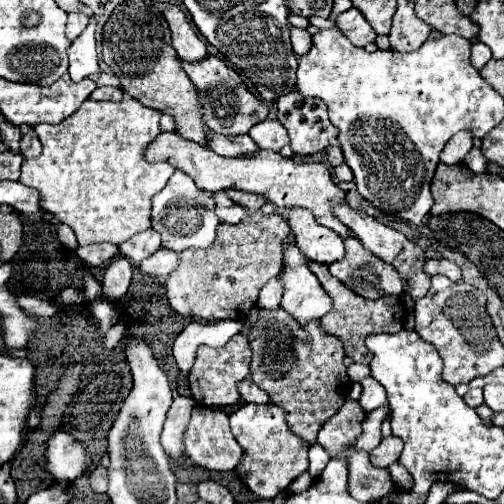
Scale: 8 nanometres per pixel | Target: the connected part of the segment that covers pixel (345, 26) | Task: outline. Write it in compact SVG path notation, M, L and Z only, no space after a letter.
M350 8L348 12L340 14L336 18L336 26L340 28L340 32L350 38L350 42L354 46L366 46L368 42L376 40L376 32L372 30L372 26L364 20L364 14L356 8Z

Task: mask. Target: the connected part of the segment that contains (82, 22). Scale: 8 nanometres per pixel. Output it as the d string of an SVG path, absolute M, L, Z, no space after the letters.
M68 14L68 24L66 24L68 40L74 40L86 26L88 26L88 16L86 14Z

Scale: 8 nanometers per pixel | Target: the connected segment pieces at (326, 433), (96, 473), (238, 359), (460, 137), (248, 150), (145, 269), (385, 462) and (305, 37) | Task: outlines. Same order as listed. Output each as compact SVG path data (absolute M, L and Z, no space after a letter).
M346 400L338 414L334 414L318 432L318 444L322 444L330 456L344 452L346 446L350 446L362 434L364 418L366 412L362 406L354 400Z
M96 466L90 474L90 486L96 492L106 492L108 490L108 472L104 472L104 466Z
M242 332L232 336L228 340L228 344L224 344L220 348L200 346L196 364L194 364L192 372L188 374L192 398L204 406L210 406L210 408L234 406L240 400L238 382L248 378L248 374L250 374L250 358L252 358L252 352L248 348L248 336Z
M460 130L448 144L446 148L442 150L442 156L440 156L440 162L444 164L456 164L456 162L462 162L466 152L472 148L472 132L470 130Z
M208 134L208 146L216 154L226 156L226 158L254 156L258 152L256 142L248 134L242 134L242 136L218 136L218 134L214 136L214 134Z
M160 248L156 254L152 254L150 258L146 258L138 268L142 274L150 274L150 276L166 276L170 272L174 272L178 268L178 254L166 248Z
M388 436L384 438L372 452L370 452L370 460L372 464L380 466L380 468L388 468L392 462L396 462L402 454L402 440L398 436Z
M292 28L292 32L290 32L290 40L292 40L294 52L296 52L298 56L308 54L308 50L312 48L312 36L308 34L308 30L302 30L302 28Z

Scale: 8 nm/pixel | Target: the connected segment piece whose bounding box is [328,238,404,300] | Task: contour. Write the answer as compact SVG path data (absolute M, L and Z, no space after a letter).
M348 238L344 244L346 258L328 266L332 276L366 300L378 300L386 294L402 296L402 280L390 264L374 258L356 238Z

